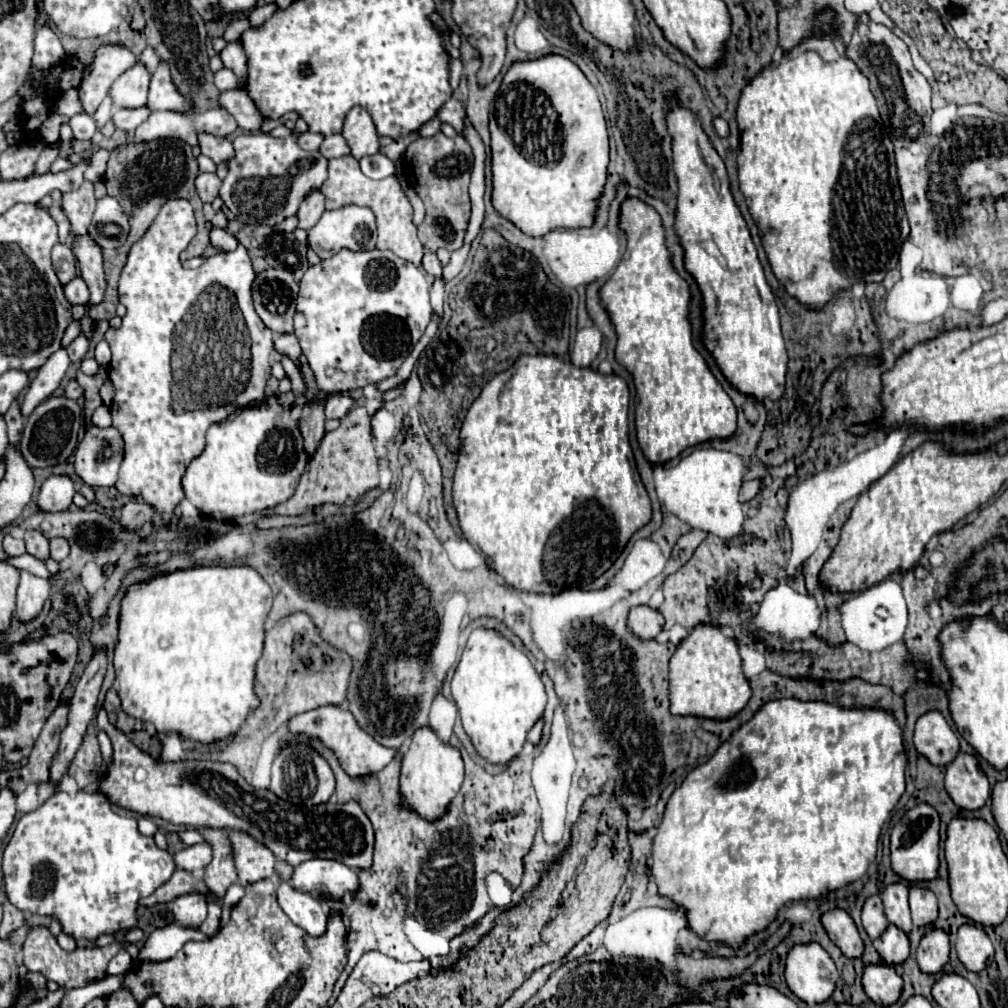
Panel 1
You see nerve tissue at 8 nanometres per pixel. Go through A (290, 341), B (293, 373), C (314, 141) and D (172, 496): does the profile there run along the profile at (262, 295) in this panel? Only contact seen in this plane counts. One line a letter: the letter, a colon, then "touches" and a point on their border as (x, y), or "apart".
A: touches (283, 333)
B: apart
C: apart
D: touches (255, 308)

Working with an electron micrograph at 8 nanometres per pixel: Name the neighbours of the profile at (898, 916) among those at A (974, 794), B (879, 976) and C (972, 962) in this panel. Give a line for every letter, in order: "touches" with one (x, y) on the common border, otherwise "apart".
A: apart
B: apart
C: apart

